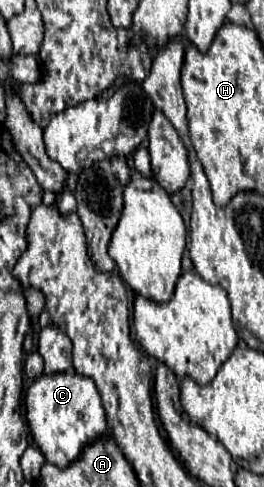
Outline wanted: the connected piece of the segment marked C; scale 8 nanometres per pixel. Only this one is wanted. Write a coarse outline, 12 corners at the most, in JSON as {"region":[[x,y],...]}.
{"region":[[41,375],[25,395],[45,459],[67,467],[107,431],[93,379]]}

